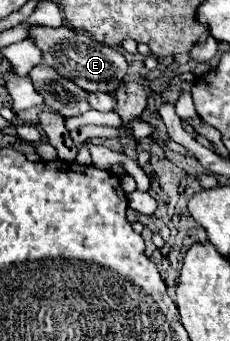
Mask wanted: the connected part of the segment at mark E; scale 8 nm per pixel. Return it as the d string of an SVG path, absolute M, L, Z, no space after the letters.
M32 25L28 29L28 37L32 37L32 41L36 41L36 47L42 51L44 63L48 67L56 69L56 73L60 73L62 77L68 77L70 81L74 81L78 87L82 87L86 91L110 93L120 85L120 81L126 73L126 59L118 49L100 45L86 33L74 31L66 25L60 25L60 27Z

